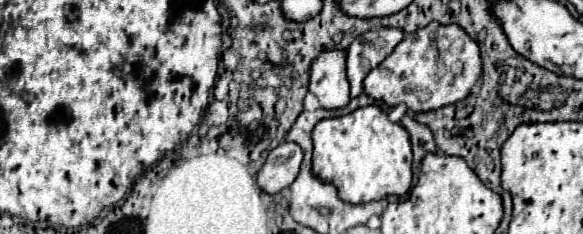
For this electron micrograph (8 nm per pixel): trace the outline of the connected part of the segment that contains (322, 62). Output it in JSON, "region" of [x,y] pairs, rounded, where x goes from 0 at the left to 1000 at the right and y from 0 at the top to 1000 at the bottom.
{"region":[[[554,218],[533,278],[533,355],[530,389],[547,423],[554,466],[585,466],[599,440],[599,346],[592,312],[592,226],[588,218]]]}

